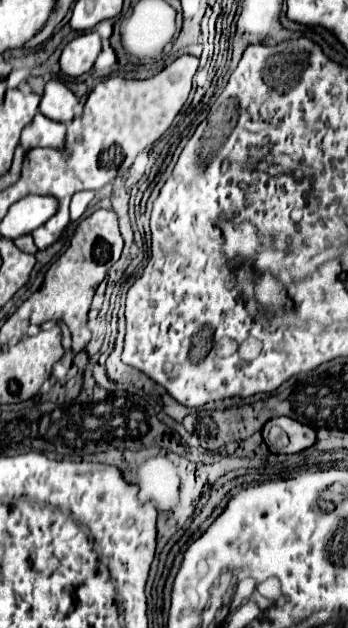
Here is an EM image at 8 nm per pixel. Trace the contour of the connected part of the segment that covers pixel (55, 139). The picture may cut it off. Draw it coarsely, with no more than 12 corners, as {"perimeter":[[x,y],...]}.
{"perimeter":[[38,112],[22,130],[24,152],[32,148],[66,150],[66,124]]}

